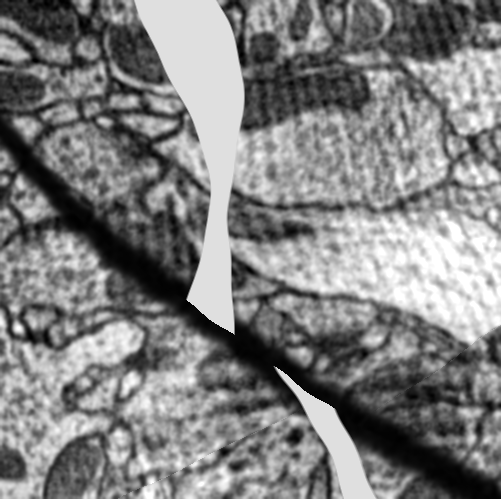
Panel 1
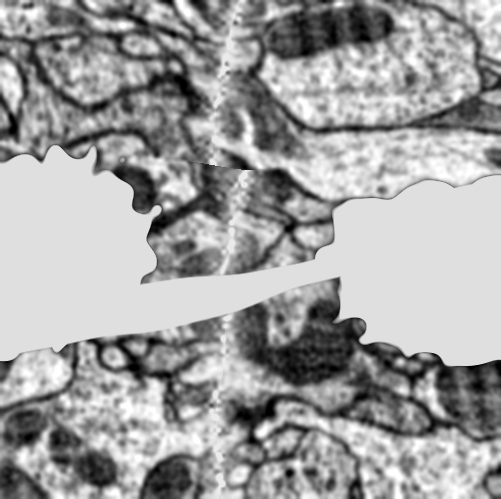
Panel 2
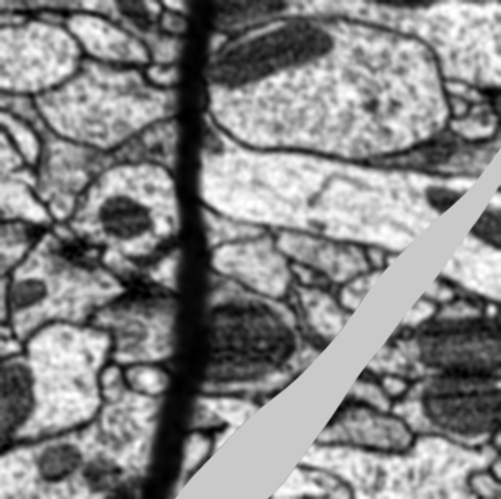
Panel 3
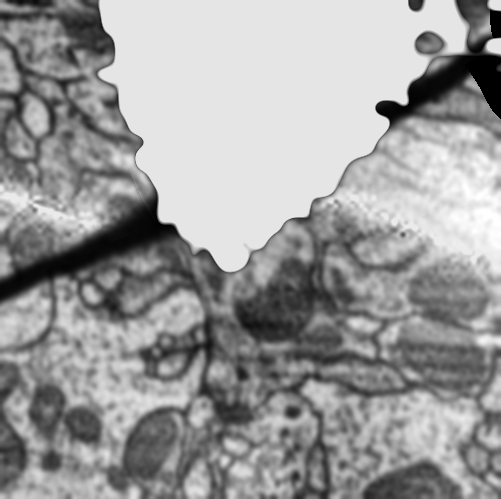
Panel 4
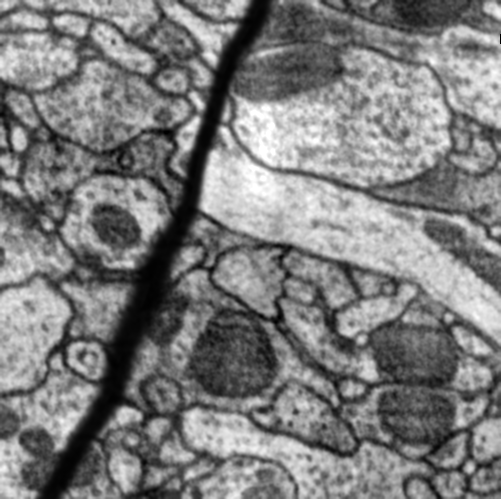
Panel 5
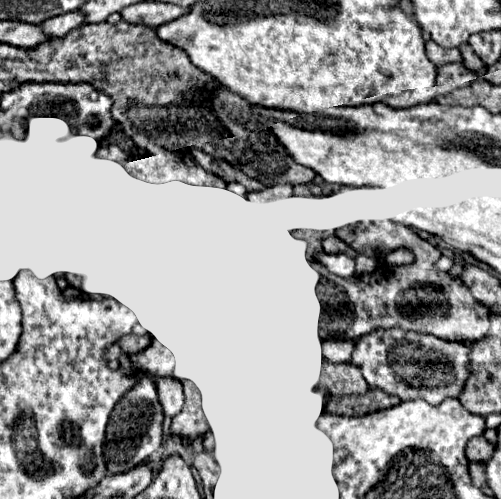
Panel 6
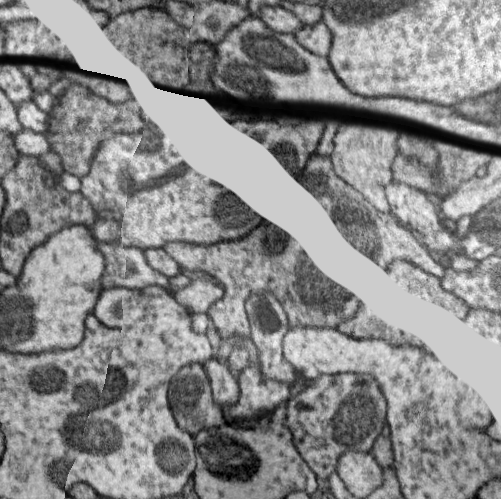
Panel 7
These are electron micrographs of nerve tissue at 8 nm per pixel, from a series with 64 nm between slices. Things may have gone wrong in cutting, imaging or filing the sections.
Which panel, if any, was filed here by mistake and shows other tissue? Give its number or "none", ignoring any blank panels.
none

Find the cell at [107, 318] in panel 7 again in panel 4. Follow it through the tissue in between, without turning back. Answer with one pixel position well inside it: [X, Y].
[91, 293]

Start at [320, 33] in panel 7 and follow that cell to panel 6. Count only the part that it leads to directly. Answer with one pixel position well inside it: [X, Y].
[154, 14]

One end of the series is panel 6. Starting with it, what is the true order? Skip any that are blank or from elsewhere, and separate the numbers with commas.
6, 1, 4, 2, 3, 5, 7

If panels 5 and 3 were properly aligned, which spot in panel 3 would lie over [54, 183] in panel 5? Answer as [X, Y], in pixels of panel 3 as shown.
[67, 191]

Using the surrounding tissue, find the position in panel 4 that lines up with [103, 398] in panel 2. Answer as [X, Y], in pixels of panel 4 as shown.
[85, 346]

